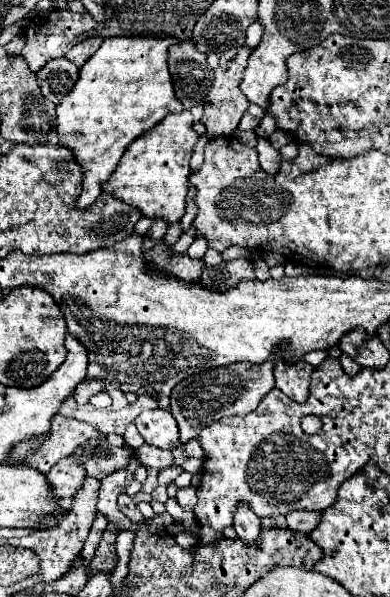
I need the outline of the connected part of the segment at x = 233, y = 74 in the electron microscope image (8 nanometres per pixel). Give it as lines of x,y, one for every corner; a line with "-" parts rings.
239,45
239,47
227,49
225,53
221,53
221,61
219,61
219,65
215,69
215,77
213,77
213,87
207,93
207,103
205,103
203,117
201,117
201,123
207,127
209,139
231,135
237,129
241,117
245,115
245,109
249,107
249,99
241,93
239,83
241,83
241,77
243,77
243,71
245,71
251,51
253,51
253,47

